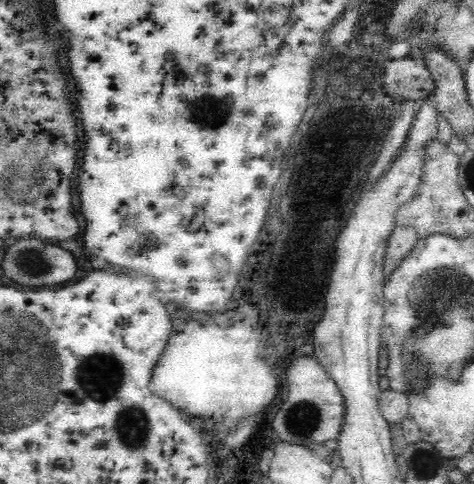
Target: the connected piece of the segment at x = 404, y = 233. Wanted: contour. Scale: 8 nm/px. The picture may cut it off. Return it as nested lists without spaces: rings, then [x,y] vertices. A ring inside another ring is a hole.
[[[398,226],[391,233],[384,253],[383,273],[385,278],[400,266],[400,262],[416,246],[418,234],[409,226]]]

